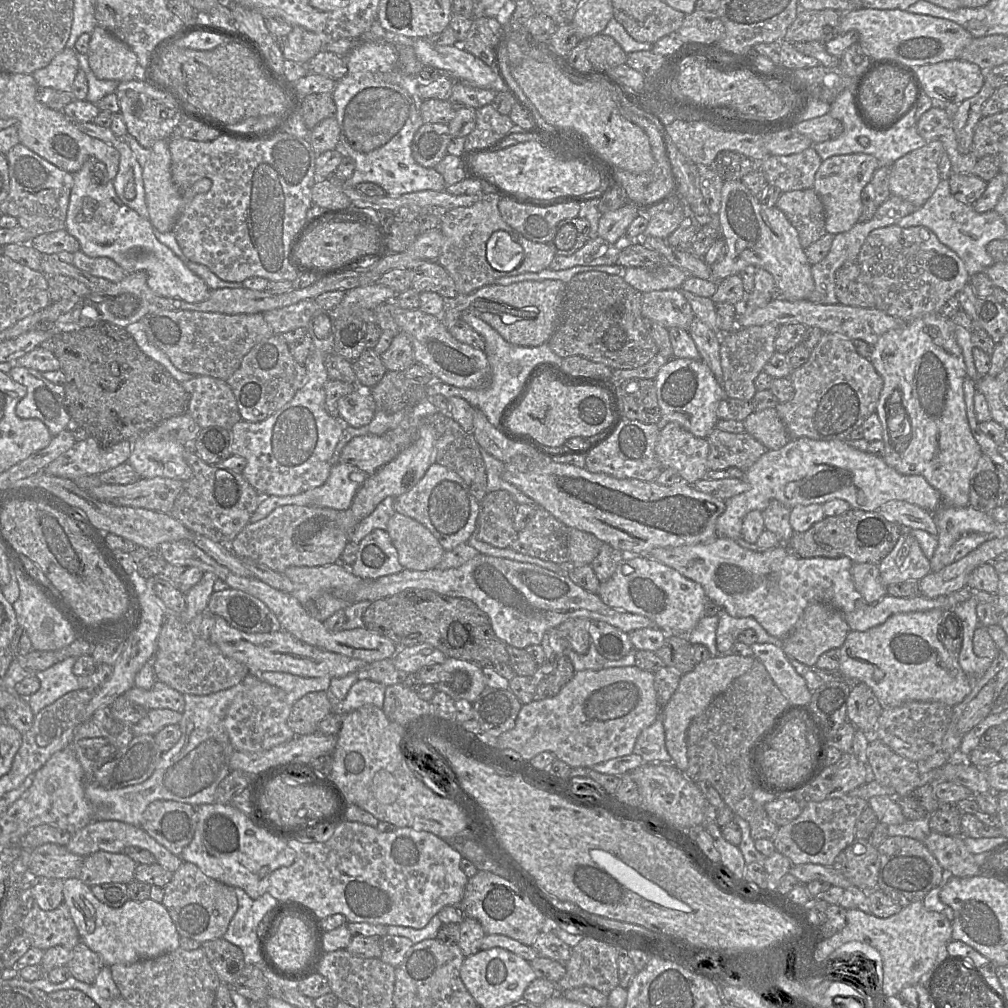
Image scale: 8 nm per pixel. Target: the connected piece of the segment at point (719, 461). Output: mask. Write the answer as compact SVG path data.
M714 429L706 438L709 445L709 470L749 469L767 448L747 432L735 434Z

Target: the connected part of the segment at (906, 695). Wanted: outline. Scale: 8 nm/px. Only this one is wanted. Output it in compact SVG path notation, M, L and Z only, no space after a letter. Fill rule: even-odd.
M937 608L898 613L867 631L850 630L844 644L839 648L838 672L852 683L865 683L883 708L898 707L910 701L937 701L954 707L971 692L972 681L960 667L957 656L951 654L938 638L938 626L943 612L943 609Z

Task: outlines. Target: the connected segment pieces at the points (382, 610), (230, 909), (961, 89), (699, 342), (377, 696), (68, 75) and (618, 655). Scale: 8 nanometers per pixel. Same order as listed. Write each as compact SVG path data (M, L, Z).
M407 589L372 601L363 613L363 623L366 629L390 639L398 648L427 643L447 658L465 660L480 667L509 663L508 645L495 635L489 617L466 598Z
M183 862L163 888L162 904L167 909L180 937L197 942L221 938L238 909L234 888L205 875L195 864Z
M962 59L910 68L921 90L933 100L961 104L975 96L985 83L984 70Z
M697 318L693 320L688 332L697 347L701 360L711 370L715 379L722 384L723 372L720 357L721 335L715 333Z
M360 678L348 691L344 700L339 705L339 714L344 715L364 705L383 707L386 686L381 683Z
M64 48L46 67L36 70L31 75L36 80L38 87L50 87L71 93L79 69L75 49Z
M590 621L588 633L598 653L608 660L619 660L634 649L629 633L606 622Z

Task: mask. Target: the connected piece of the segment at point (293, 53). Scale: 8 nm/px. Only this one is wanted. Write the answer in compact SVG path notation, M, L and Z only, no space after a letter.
M300 26L292 27L291 32L280 41L280 45L285 60L304 65L323 50L321 38Z

